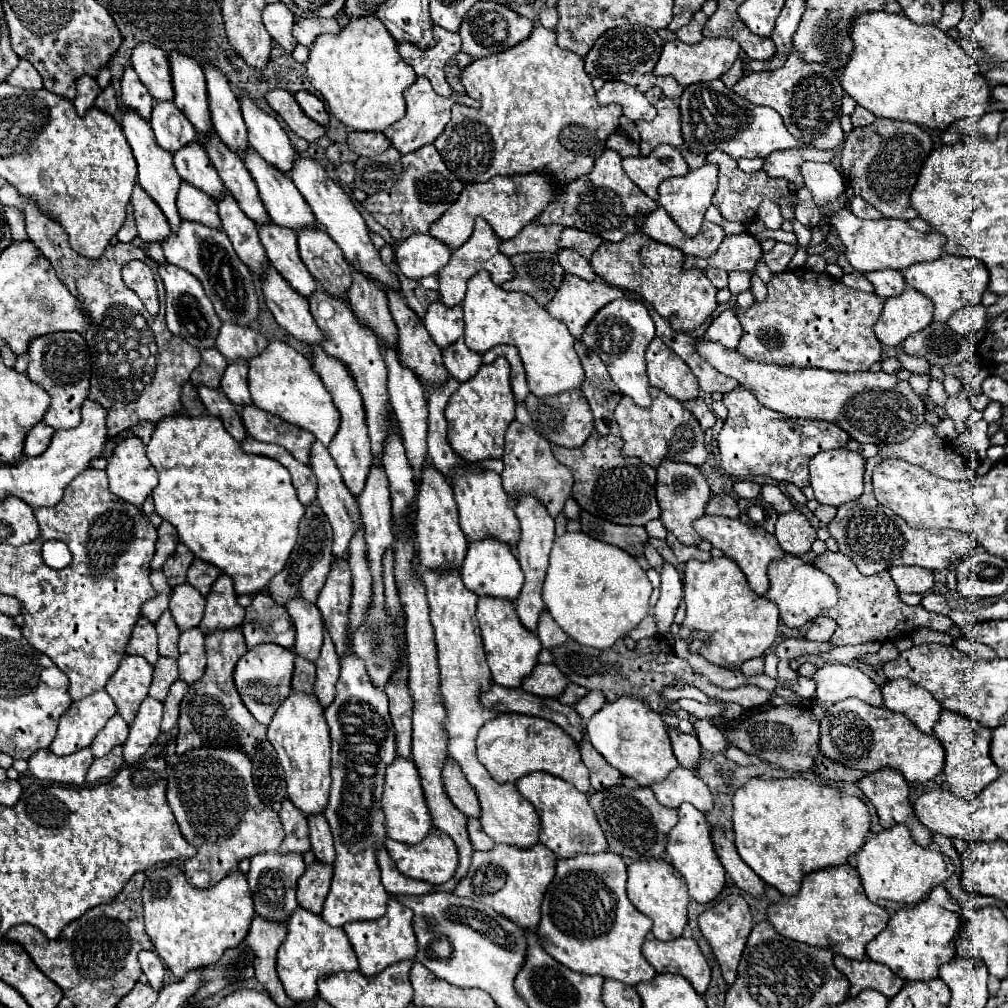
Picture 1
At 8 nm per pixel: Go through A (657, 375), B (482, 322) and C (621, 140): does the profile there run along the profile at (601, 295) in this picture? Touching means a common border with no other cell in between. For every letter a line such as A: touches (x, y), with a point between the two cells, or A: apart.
A: apart
B: touches (560, 321)
C: apart

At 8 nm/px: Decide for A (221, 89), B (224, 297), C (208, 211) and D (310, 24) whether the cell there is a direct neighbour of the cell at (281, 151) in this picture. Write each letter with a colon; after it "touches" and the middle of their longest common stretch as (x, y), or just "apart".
A: touches (243, 119)
B: apart
C: apart
D: apart

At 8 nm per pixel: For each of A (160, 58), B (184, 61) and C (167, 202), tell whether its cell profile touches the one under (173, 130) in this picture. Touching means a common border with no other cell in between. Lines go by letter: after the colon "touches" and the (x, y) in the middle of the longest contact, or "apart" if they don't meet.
A: touches (163, 101)
B: touches (186, 117)
C: touches (155, 138)

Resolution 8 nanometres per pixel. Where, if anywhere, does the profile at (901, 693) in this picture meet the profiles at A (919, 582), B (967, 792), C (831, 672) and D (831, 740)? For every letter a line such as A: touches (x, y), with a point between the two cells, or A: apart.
A: apart
B: touches (936, 721)
C: touches (881, 696)
D: touches (908, 720)

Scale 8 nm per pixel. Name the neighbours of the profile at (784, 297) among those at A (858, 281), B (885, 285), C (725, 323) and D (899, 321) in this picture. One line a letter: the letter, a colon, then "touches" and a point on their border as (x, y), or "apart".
A: touches (854, 288)
B: touches (878, 295)
C: touches (741, 326)
D: touches (876, 322)

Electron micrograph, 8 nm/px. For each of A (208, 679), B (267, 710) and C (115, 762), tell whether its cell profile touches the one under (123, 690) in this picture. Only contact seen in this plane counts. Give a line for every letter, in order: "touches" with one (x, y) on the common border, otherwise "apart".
A: apart
B: apart
C: apart

